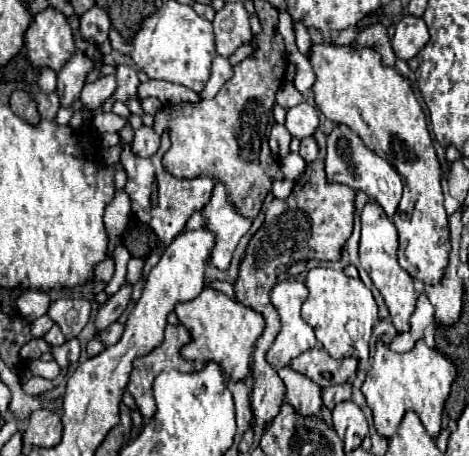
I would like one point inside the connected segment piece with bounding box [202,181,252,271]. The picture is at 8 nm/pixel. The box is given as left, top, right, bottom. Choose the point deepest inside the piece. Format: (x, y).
(222, 217)

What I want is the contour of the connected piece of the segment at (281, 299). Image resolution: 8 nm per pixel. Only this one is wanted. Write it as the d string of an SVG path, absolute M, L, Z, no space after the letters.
M290 279L290 281L282 281L278 283L272 293L270 293L270 301L272 305L276 307L278 315L280 315L280 323L282 323L282 329L280 333L276 335L272 347L268 349L266 353L266 361L272 365L272 367L286 367L294 357L298 357L300 353L312 349L316 345L316 337L314 337L314 329L300 317L300 307L302 303L306 301L308 297L308 287L302 283L302 281L296 281L296 279Z

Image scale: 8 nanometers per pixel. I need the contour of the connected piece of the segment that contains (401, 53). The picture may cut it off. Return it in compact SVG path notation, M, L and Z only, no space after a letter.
M404 15L404 19L400 19L396 25L392 47L400 59L408 61L424 49L428 39L430 39L430 33L424 19L414 15Z

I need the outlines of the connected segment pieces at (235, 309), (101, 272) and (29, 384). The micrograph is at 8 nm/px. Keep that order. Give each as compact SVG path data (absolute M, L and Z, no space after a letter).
M204 287L204 291L192 301L178 303L174 311L192 337L192 341L180 351L184 359L196 361L200 365L204 361L216 361L230 375L230 379L236 381L244 381L250 377L250 357L256 339L264 331L264 317L258 311L212 287Z
M104 259L102 263L98 263L94 267L94 281L102 281L102 283L108 283L114 275L114 261L112 259Z
M32 376L24 385L23 389L26 393L32 396L39 396L54 388L52 381Z

